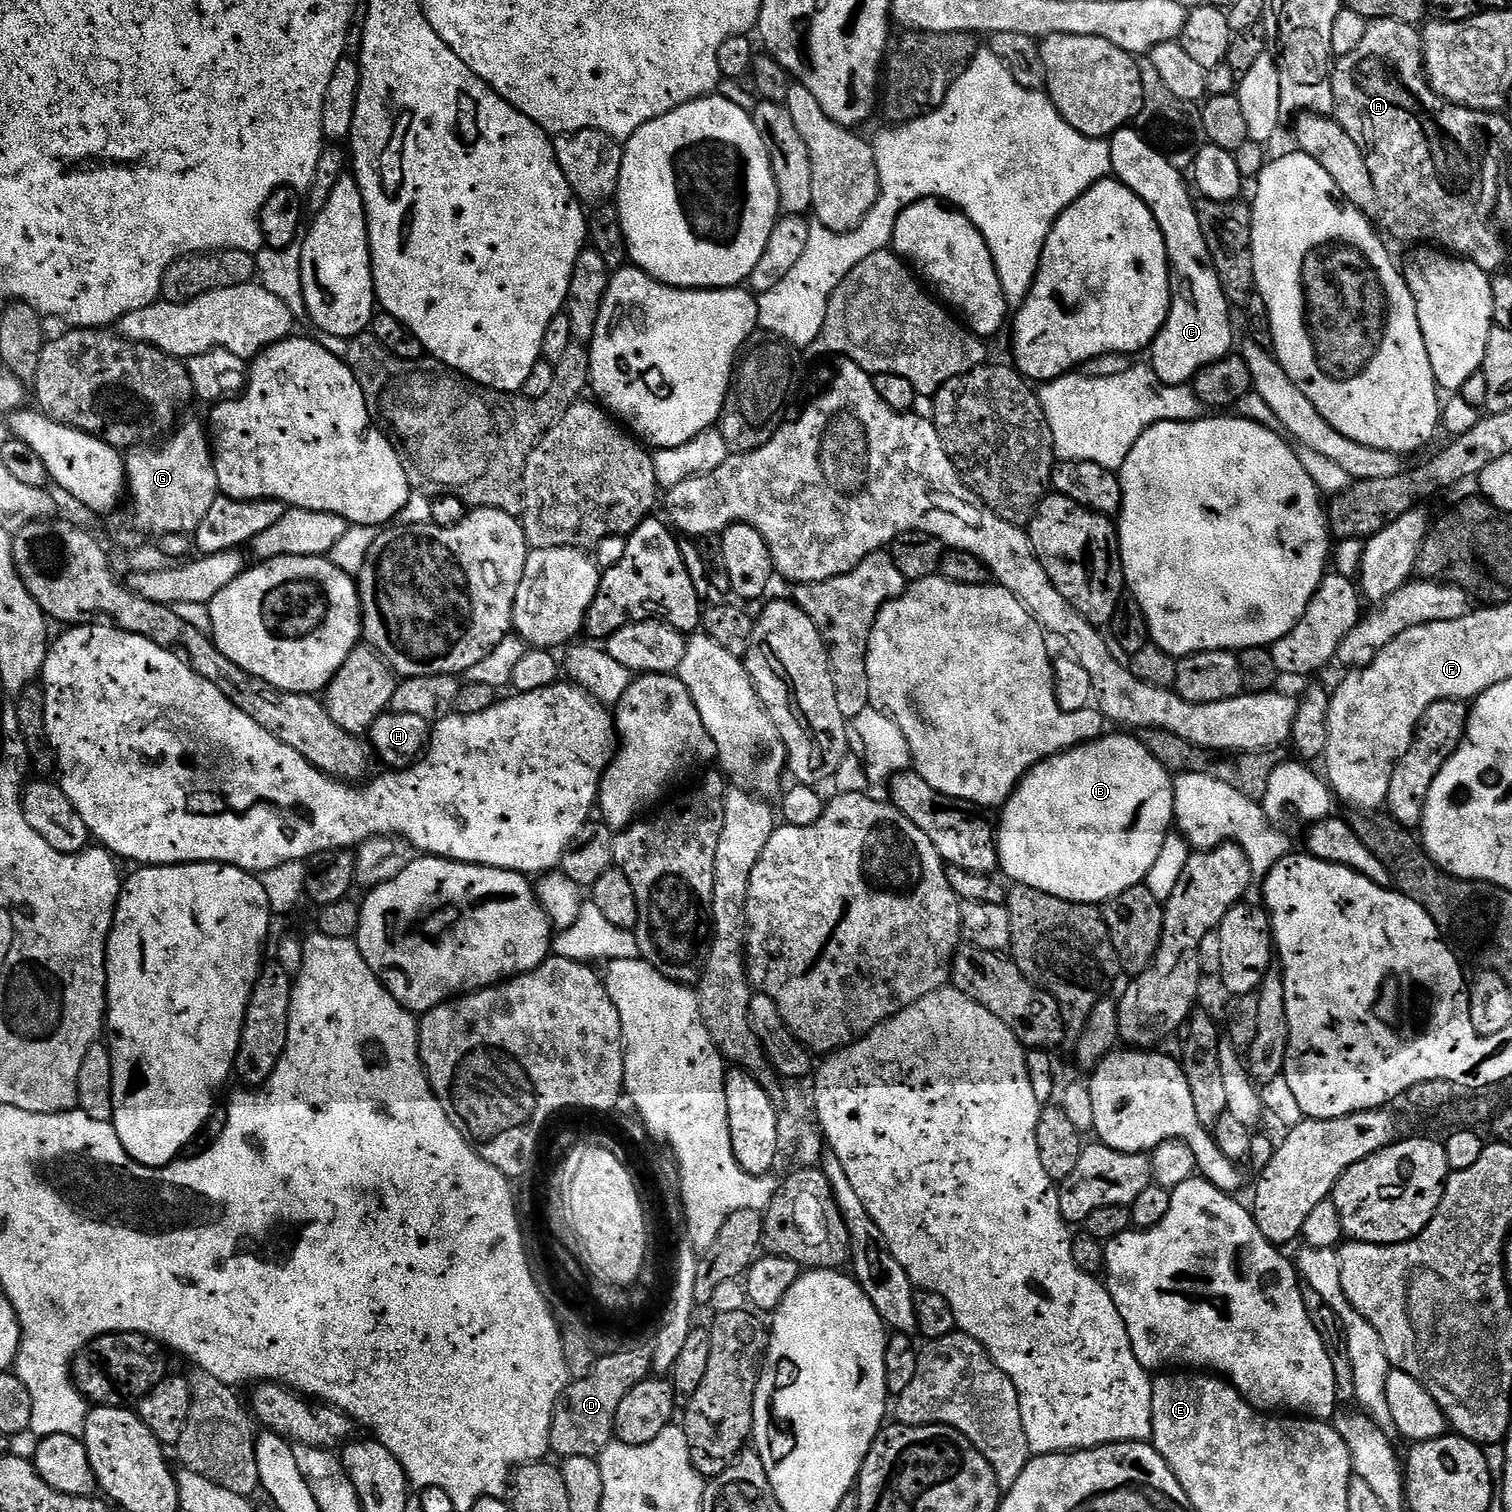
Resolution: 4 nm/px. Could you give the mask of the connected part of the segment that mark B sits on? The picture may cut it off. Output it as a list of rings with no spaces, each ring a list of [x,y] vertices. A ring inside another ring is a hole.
[[[1105,734],[1100,737],[1099,740],[1091,740],[1088,744],[1079,744],[1076,748],[1069,748],[1067,752],[1060,752],[1056,756],[1050,757],[1048,760],[1042,761],[1040,764],[1036,764],[1027,774],[1020,779],[1020,785],[1012,792],[1012,797],[1006,801],[1002,806],[1002,811],[998,816],[998,831],[996,834],[996,850],[999,856],[999,871],[1004,871],[1009,876],[1009,881],[1012,884],[1021,884],[1022,886],[1030,886],[1034,890],[1042,890],[1046,894],[1054,894],[1054,898],[1062,898],[1063,900],[1069,900],[1070,902],[1078,902],[1079,904],[1091,904],[1093,906],[1103,905],[1105,900],[1114,898],[1118,894],[1122,894],[1126,890],[1130,890],[1134,886],[1144,884],[1148,878],[1148,871],[1150,866],[1154,866],[1154,862],[1158,862],[1158,854],[1162,854],[1162,850],[1169,843],[1168,831],[1174,828],[1174,814],[1175,814],[1175,798],[1173,790],[1173,777],[1162,766],[1162,762],[1158,762],[1158,758],[1154,758],[1154,754],[1150,754],[1150,750],[1146,750],[1146,746],[1141,742],[1139,738],[1132,734],[1124,734],[1128,736],[1111,736],[1111,734]]]

